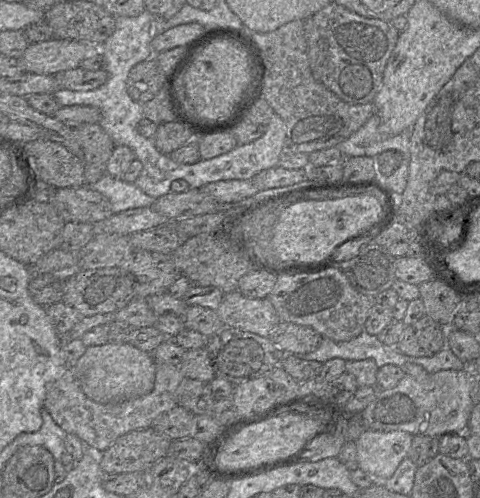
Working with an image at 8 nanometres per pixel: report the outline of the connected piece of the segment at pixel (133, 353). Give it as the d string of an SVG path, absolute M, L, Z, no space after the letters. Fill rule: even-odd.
M106 343L100 346L86 348L82 357L70 365L77 383L85 395L91 400L101 404L118 404L132 400L150 393L155 384L156 362L152 353L147 353L131 343Z

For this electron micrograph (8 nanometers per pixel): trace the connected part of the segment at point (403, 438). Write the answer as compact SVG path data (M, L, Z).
M365 430L355 440L358 468L371 475L375 481L387 480L394 474L400 463L408 457L412 440L413 435L405 431Z

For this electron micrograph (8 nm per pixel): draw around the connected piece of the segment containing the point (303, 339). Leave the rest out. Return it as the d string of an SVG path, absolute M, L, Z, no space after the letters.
M280 322L269 337L286 354L307 354L315 351L322 336L311 327Z

